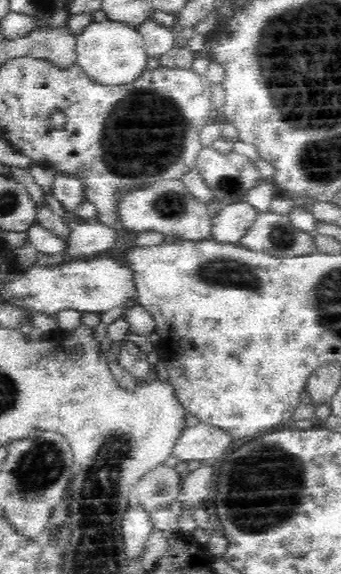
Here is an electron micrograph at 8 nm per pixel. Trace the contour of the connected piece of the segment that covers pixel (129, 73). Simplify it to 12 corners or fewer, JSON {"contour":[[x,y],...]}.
{"contour":[[92,21],[76,37],[76,64],[101,85],[147,69],[137,28]]}

